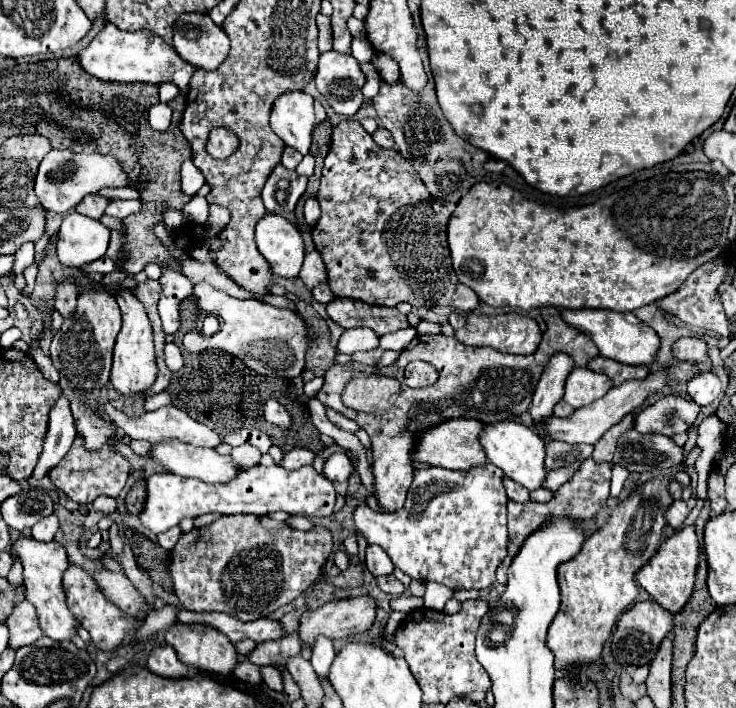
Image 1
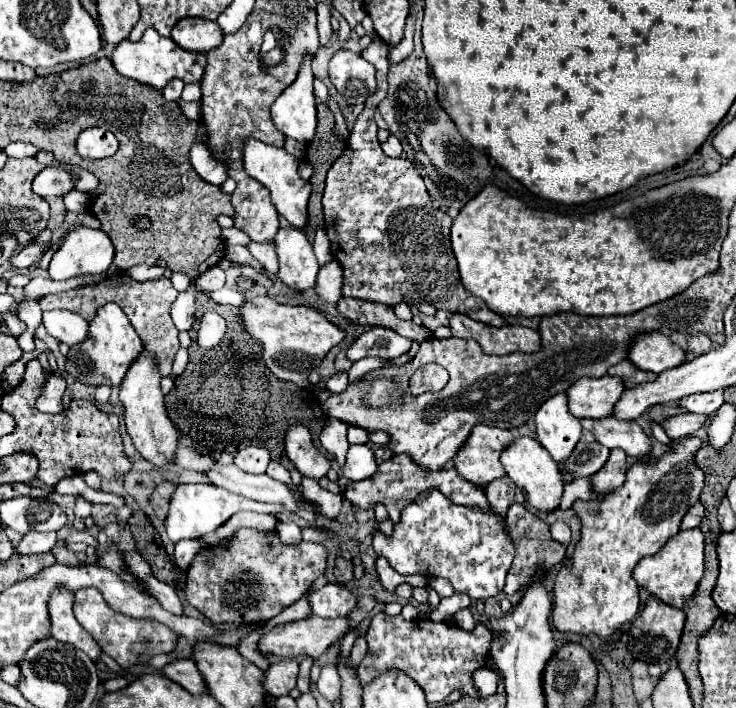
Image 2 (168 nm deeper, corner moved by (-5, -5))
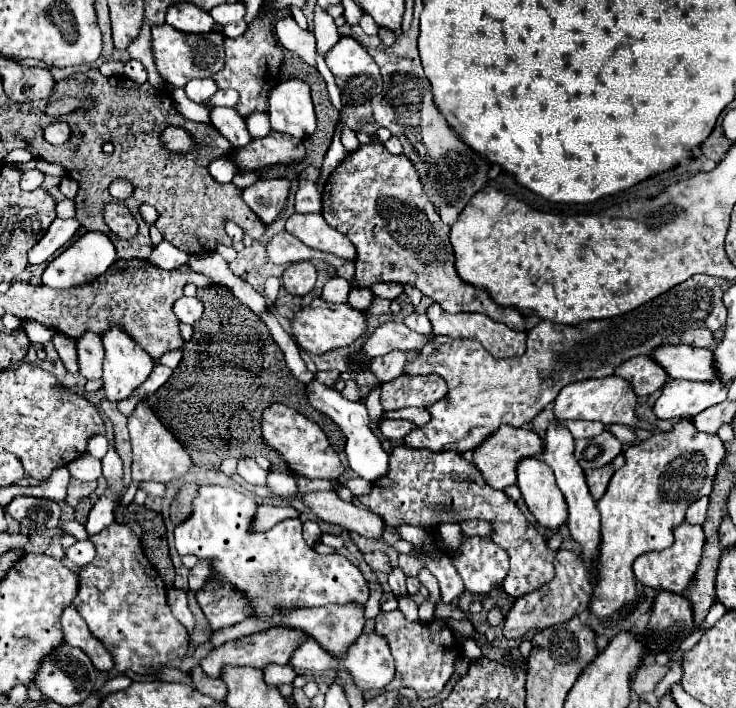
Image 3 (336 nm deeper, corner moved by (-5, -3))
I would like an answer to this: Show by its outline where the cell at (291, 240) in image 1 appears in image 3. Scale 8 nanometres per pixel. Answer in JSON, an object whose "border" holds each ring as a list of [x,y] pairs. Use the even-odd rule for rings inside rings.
{"border":[[[311,262],[291,264],[283,274],[283,286],[291,296],[305,296],[315,288],[317,270]]]}

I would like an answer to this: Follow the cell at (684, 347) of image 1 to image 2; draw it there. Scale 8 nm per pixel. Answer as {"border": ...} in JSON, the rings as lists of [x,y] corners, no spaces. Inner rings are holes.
{"border":[[[693,334],[693,336],[689,338],[689,352],[691,352],[693,356],[699,356],[699,354],[709,352],[711,346],[713,346],[713,344],[711,344],[709,336],[705,336],[705,334]]]}

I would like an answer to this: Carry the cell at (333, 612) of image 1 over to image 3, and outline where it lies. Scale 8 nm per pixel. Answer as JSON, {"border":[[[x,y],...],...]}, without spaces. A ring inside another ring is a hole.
{"border":[[[269,628],[263,630],[261,634],[251,634],[247,638],[239,638],[235,642],[225,642],[223,646],[213,648],[203,660],[201,668],[207,672],[211,678],[221,678],[221,670],[225,664],[229,666],[253,666],[263,670],[267,664],[287,664],[293,650],[303,642],[303,634],[297,630],[287,630],[287,628]]]}

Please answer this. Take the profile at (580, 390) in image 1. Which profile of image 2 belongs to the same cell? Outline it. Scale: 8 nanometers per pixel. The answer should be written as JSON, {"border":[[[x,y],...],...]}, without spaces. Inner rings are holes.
{"border":[[[615,376],[579,378],[567,390],[569,412],[575,418],[607,418],[623,390],[623,382]]]}

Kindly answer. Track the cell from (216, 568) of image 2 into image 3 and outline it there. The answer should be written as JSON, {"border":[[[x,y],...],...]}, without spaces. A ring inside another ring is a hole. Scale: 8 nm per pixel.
{"border":[[[207,580],[203,590],[197,592],[197,602],[209,622],[209,628],[221,630],[233,626],[251,614],[251,606],[231,584]]]}

